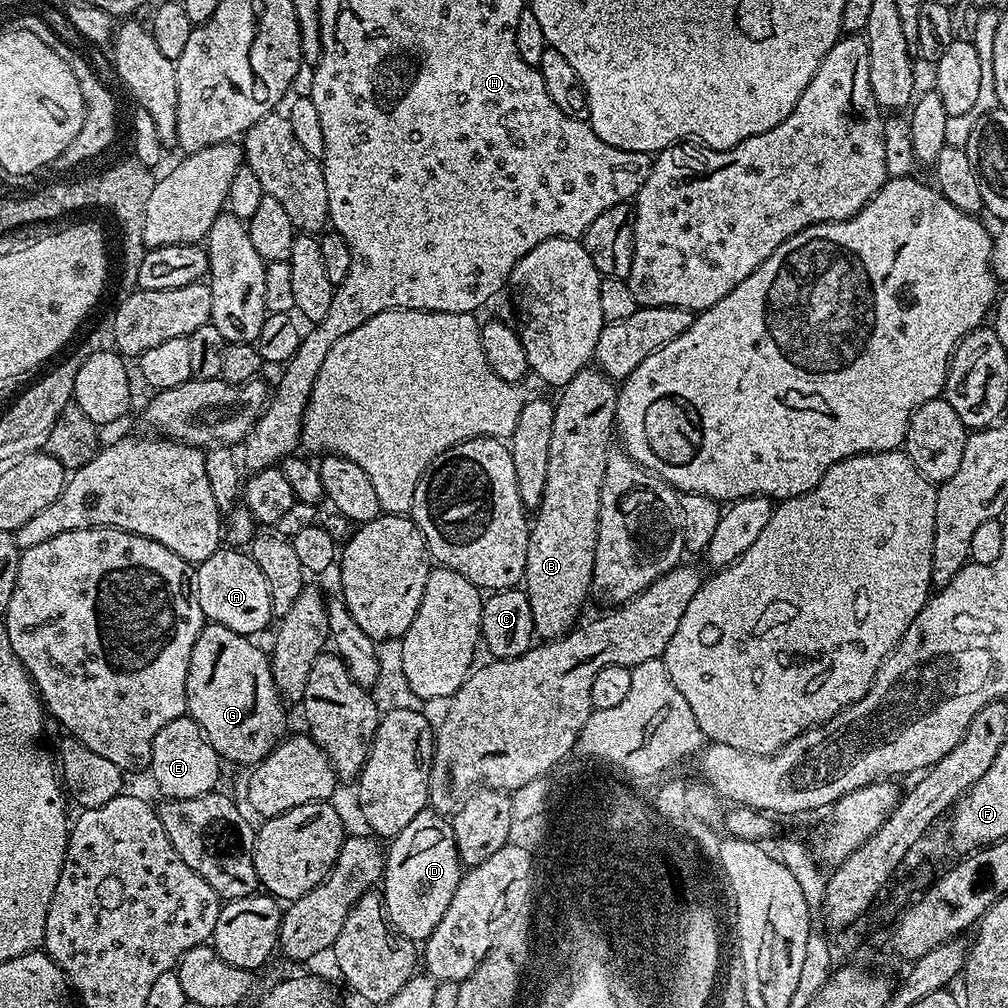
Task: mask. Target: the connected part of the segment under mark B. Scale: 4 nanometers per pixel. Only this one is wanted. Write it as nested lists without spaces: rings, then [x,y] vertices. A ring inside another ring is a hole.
[[[587,366],[574,374],[559,393],[560,400],[555,401],[546,490],[530,524],[522,581],[528,593],[530,614],[534,614],[536,636],[544,642],[559,640],[577,627],[580,607],[588,592],[593,591],[602,474],[606,474],[608,443],[614,440],[617,391],[617,385],[598,367]]]

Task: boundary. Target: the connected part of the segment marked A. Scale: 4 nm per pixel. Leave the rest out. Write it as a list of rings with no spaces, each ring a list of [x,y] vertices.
[[[221,546],[210,558],[195,565],[194,603],[202,610],[205,621],[221,624],[249,638],[274,620],[270,586],[266,586],[262,570],[258,570],[247,551],[232,546]]]

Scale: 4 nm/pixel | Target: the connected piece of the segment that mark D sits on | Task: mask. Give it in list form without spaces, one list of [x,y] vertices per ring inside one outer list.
[[[425,810],[398,835],[391,837],[384,857],[382,895],[388,923],[399,935],[413,942],[427,940],[430,933],[445,920],[447,907],[458,890],[462,865],[456,835],[451,823],[439,812]]]

